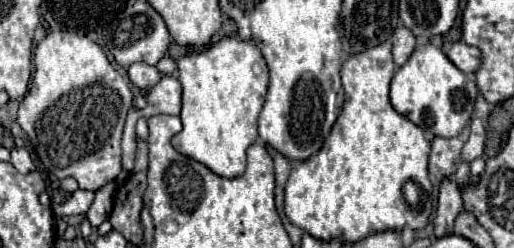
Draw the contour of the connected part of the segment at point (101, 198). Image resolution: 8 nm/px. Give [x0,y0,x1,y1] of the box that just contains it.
[87,182,116,228]

